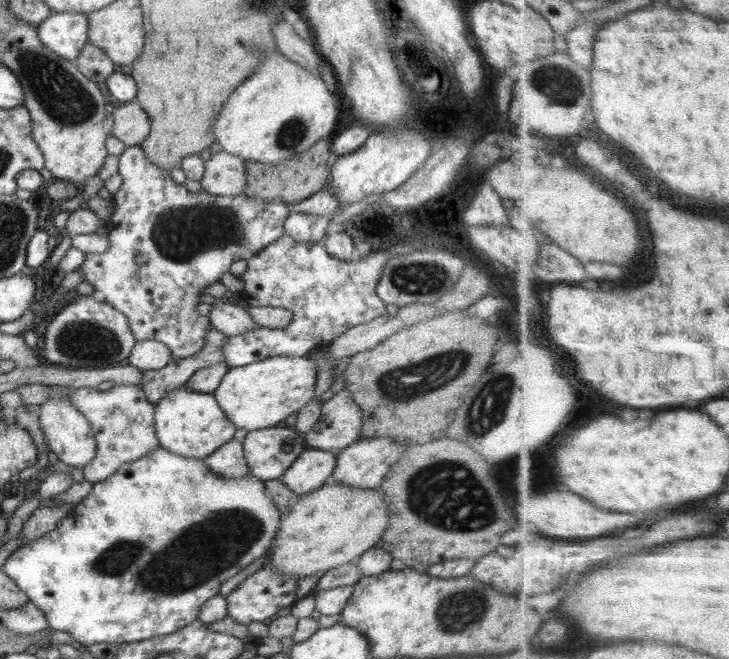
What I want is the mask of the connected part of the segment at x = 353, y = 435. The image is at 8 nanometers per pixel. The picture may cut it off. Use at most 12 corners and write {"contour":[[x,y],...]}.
{"contour":[[342,389],[303,434],[338,454],[362,435],[362,412]]}

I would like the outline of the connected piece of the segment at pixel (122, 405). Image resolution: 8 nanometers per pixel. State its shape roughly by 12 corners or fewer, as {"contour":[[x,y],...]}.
{"contour":[[82,387],[70,402],[94,430],[84,479],[105,481],[158,446],[142,389]]}

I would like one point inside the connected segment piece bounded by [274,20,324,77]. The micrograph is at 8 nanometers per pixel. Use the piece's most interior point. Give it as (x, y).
(288, 42)

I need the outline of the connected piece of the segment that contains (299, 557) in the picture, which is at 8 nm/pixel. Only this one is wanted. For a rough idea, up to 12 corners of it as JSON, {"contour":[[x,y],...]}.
{"contour":[[329,481],[280,518],[264,566],[302,579],[388,528],[380,489]]}

